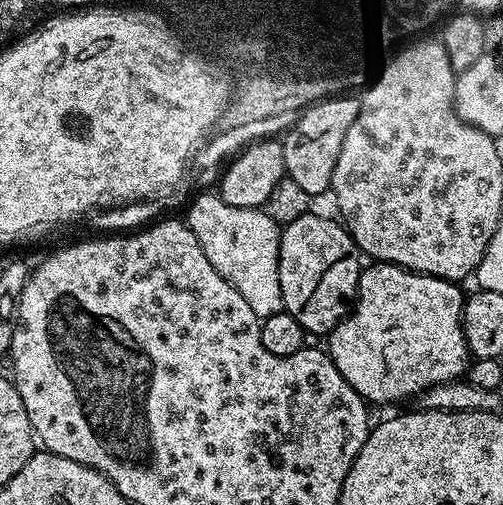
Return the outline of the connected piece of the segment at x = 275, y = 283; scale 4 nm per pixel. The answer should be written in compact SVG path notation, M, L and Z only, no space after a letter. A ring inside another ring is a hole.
M199 193L195 197L190 200L191 208L185 214L185 222L193 237L201 241L209 265L213 265L213 269L249 301L249 309L253 309L260 320L283 310L279 276L280 225L263 209L229 205L217 193Z

